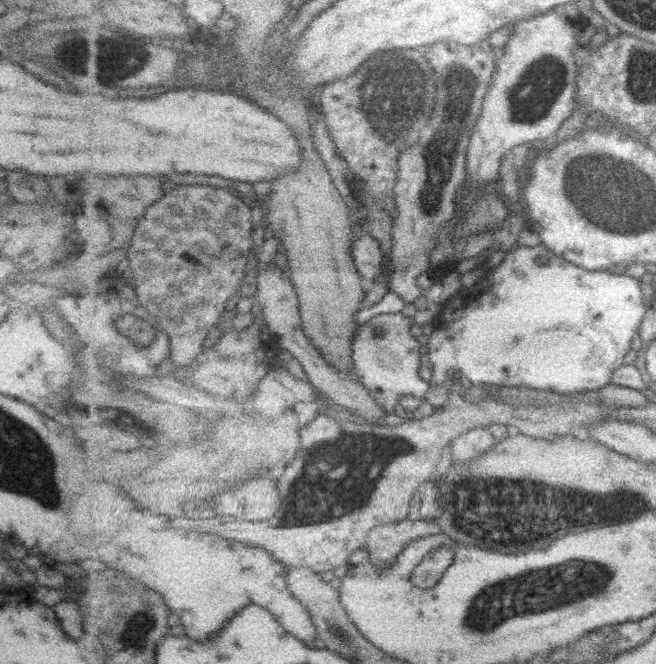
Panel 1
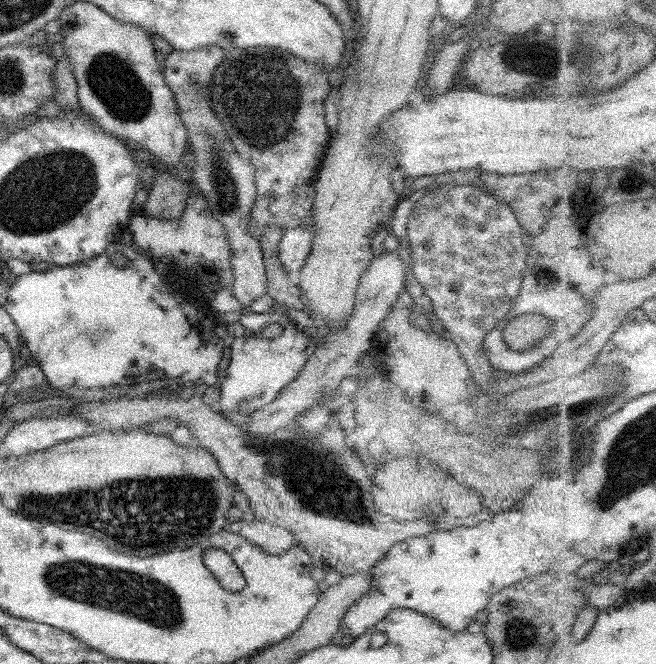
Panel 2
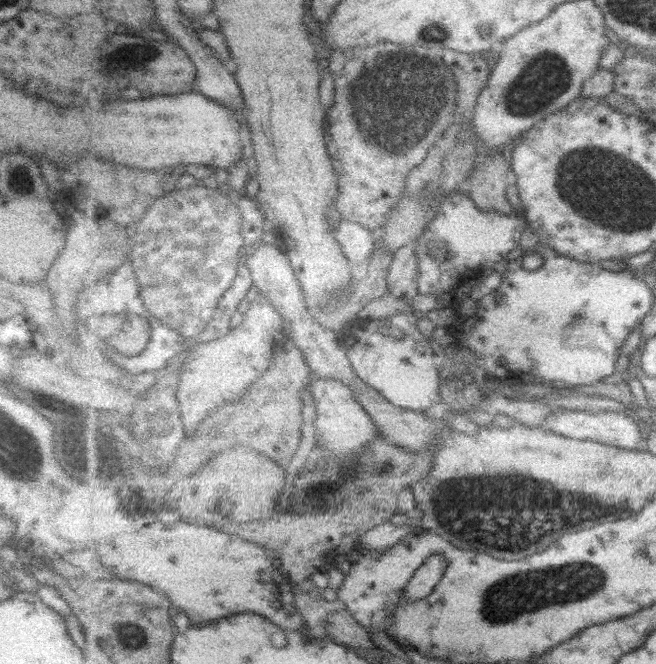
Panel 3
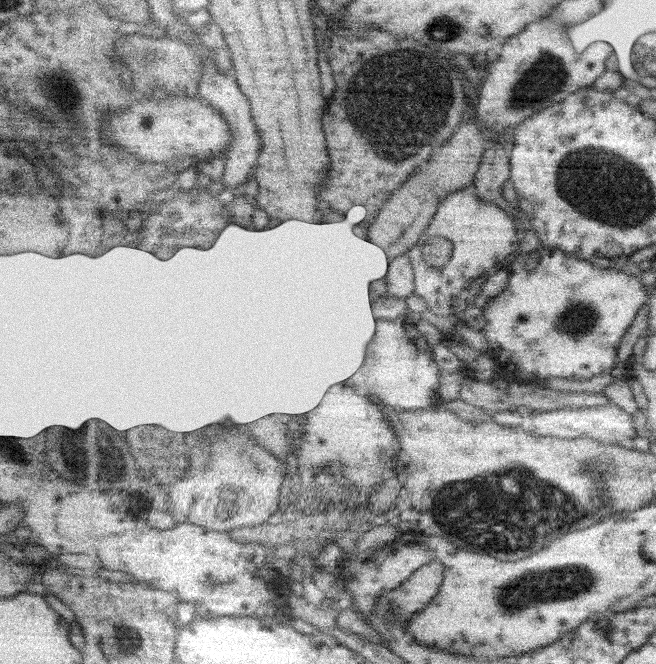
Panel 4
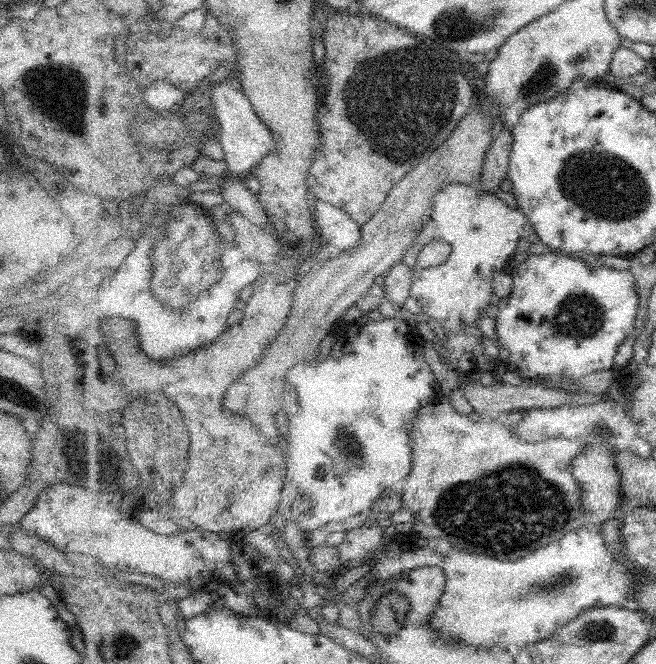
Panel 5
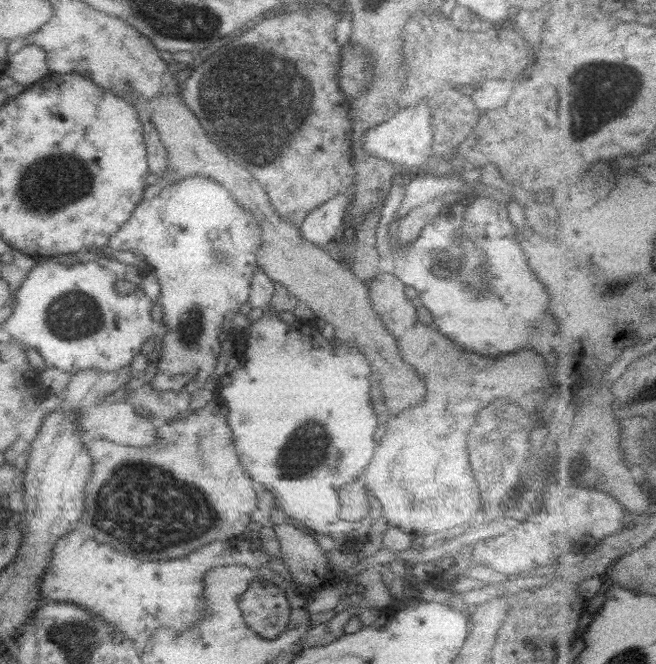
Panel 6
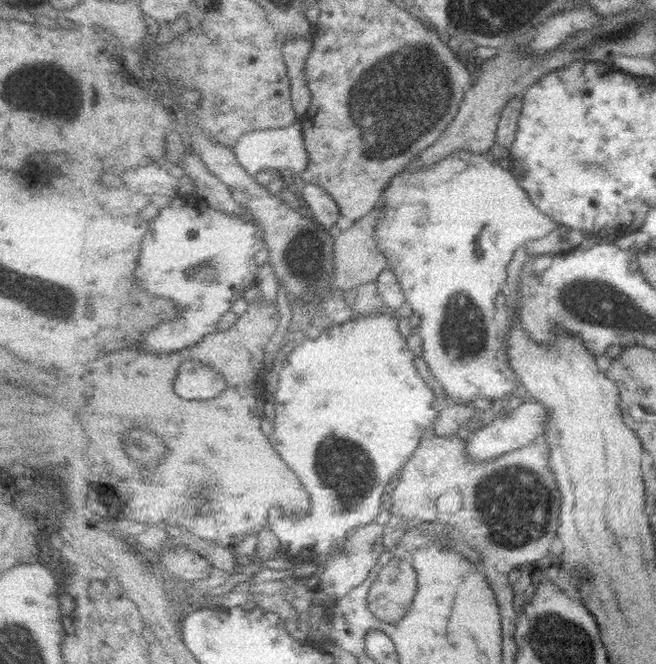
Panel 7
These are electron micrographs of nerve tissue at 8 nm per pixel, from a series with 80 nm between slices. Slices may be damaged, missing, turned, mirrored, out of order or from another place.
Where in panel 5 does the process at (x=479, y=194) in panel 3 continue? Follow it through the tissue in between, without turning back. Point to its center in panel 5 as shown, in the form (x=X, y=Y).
(x=497, y=164)

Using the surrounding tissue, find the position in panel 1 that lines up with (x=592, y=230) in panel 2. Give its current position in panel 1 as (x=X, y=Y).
(x=63, y=230)

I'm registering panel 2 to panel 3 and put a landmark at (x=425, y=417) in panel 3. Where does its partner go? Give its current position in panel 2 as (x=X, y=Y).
(x=230, y=417)

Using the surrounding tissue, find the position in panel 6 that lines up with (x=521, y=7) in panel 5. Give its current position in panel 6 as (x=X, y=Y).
(x=134, y=7)

